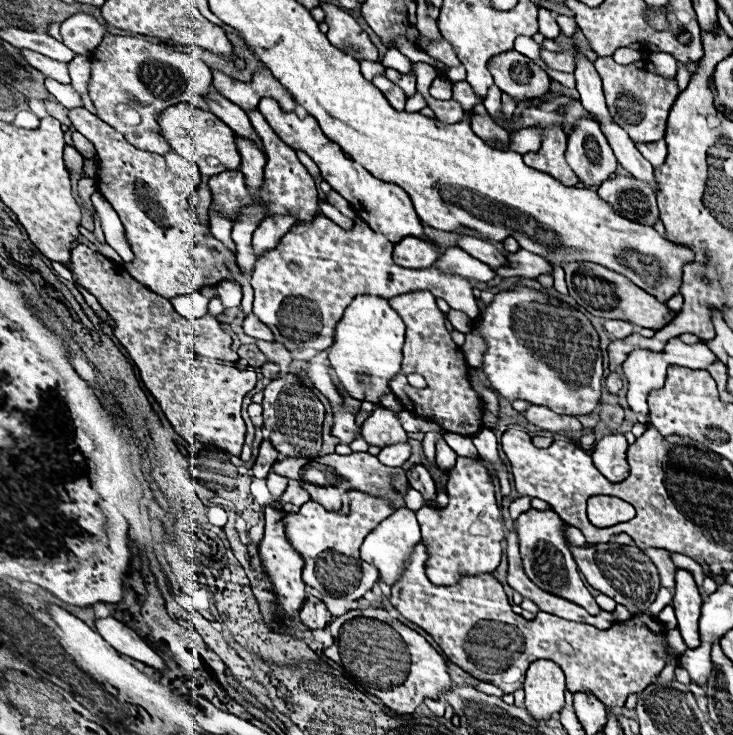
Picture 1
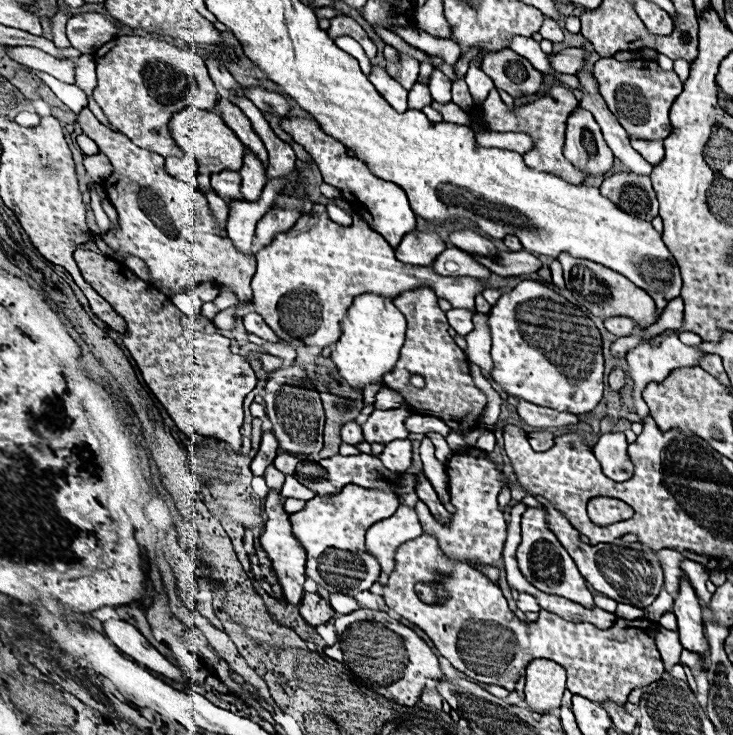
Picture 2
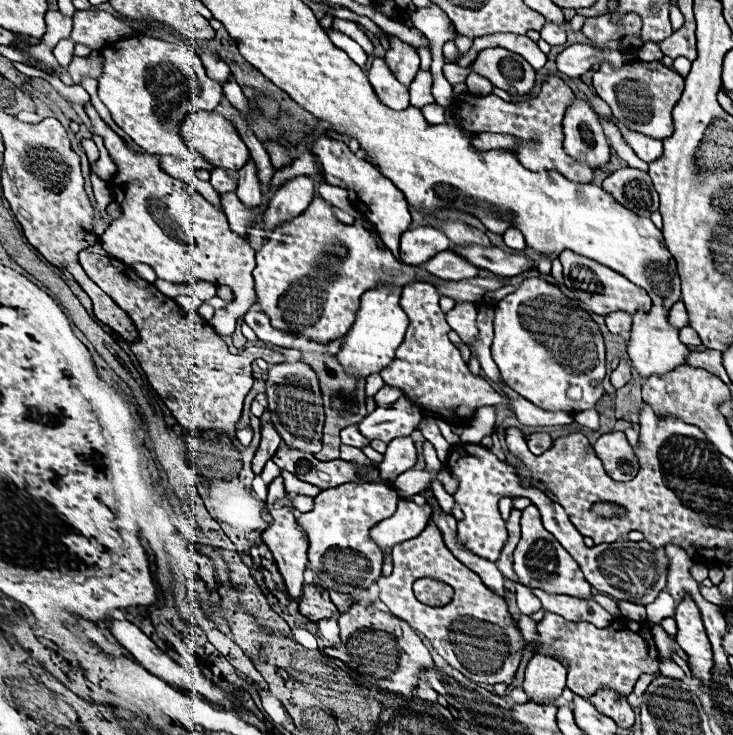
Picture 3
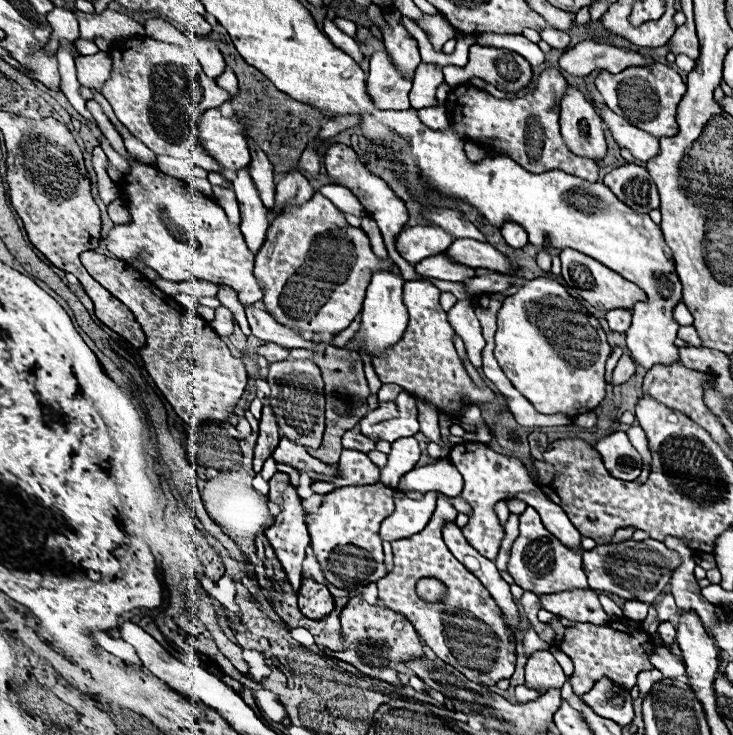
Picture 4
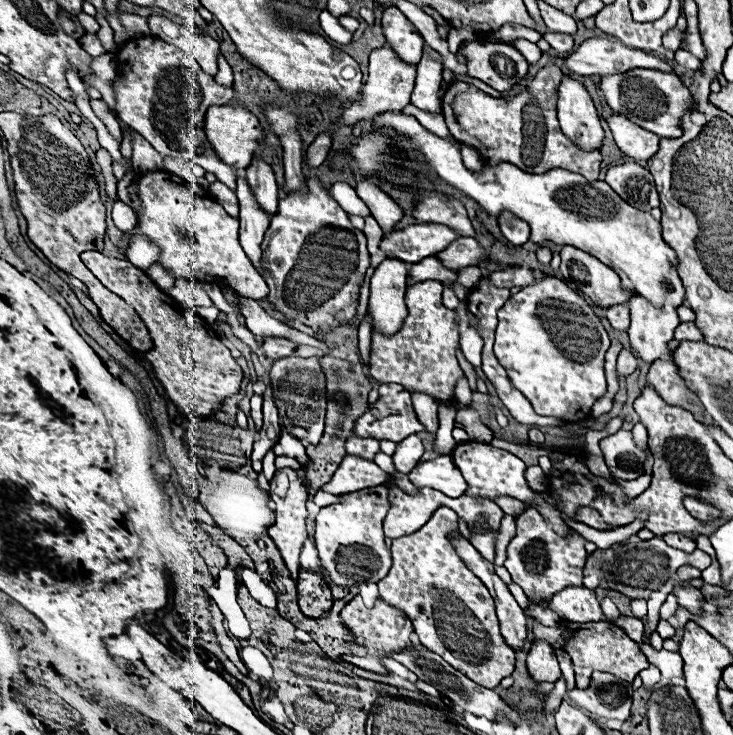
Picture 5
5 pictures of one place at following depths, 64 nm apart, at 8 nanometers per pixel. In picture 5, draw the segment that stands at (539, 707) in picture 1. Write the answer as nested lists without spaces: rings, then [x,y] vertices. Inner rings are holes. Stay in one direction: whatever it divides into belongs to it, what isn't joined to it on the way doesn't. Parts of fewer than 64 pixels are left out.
[[[544,640],[534,642],[534,646],[528,652],[526,666],[534,682],[556,682],[562,676],[558,660],[554,656],[554,648]]]

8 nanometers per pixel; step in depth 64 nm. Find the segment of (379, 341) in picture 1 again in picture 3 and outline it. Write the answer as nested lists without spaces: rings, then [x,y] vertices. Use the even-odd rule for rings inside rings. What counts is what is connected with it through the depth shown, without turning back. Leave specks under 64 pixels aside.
[[[378,286],[362,294],[356,320],[350,326],[348,334],[344,336],[340,352],[336,354],[346,374],[354,378],[368,378],[370,374],[378,374],[380,370],[392,364],[396,348],[402,344],[408,328],[408,316],[400,308],[398,300],[400,300],[400,288],[390,288],[390,286]]]

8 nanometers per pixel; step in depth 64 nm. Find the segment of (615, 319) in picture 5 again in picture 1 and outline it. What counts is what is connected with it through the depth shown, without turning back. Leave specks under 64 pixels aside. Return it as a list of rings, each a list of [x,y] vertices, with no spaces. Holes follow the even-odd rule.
[[[606,320],[604,322],[604,328],[614,338],[626,338],[626,336],[630,336],[634,332],[634,326],[628,324],[628,322],[622,322],[622,320]]]

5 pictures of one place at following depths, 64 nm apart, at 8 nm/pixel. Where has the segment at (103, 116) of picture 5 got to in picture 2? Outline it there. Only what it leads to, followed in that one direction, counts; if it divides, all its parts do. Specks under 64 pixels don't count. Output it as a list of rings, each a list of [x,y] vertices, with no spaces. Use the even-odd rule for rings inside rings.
[[[88,108],[76,114],[76,124],[98,144],[112,164],[112,174],[104,178],[102,188],[118,210],[118,230],[106,234],[106,244],[120,256],[134,254],[144,260],[150,274],[148,282],[158,290],[166,288],[170,294],[180,294],[190,292],[200,282],[210,282],[230,286],[238,294],[238,306],[252,300],[250,280],[256,262],[242,256],[228,236],[218,234],[206,198],[188,182],[170,176],[162,156],[136,148],[124,134],[98,122]],[[238,306],[218,312],[218,316],[214,318],[214,324],[216,324],[220,330],[230,330],[230,328],[234,326],[234,310],[236,310],[236,308],[238,308]]]

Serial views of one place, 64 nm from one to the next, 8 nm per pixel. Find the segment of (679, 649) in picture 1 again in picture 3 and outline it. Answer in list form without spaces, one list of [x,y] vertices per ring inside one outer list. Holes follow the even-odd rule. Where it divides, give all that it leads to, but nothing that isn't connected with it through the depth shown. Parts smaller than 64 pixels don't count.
[[[658,624],[652,628],[652,636],[654,636],[654,642],[656,642],[660,656],[666,660],[672,660],[672,654],[676,654],[676,646],[678,646],[674,636],[668,636]]]

